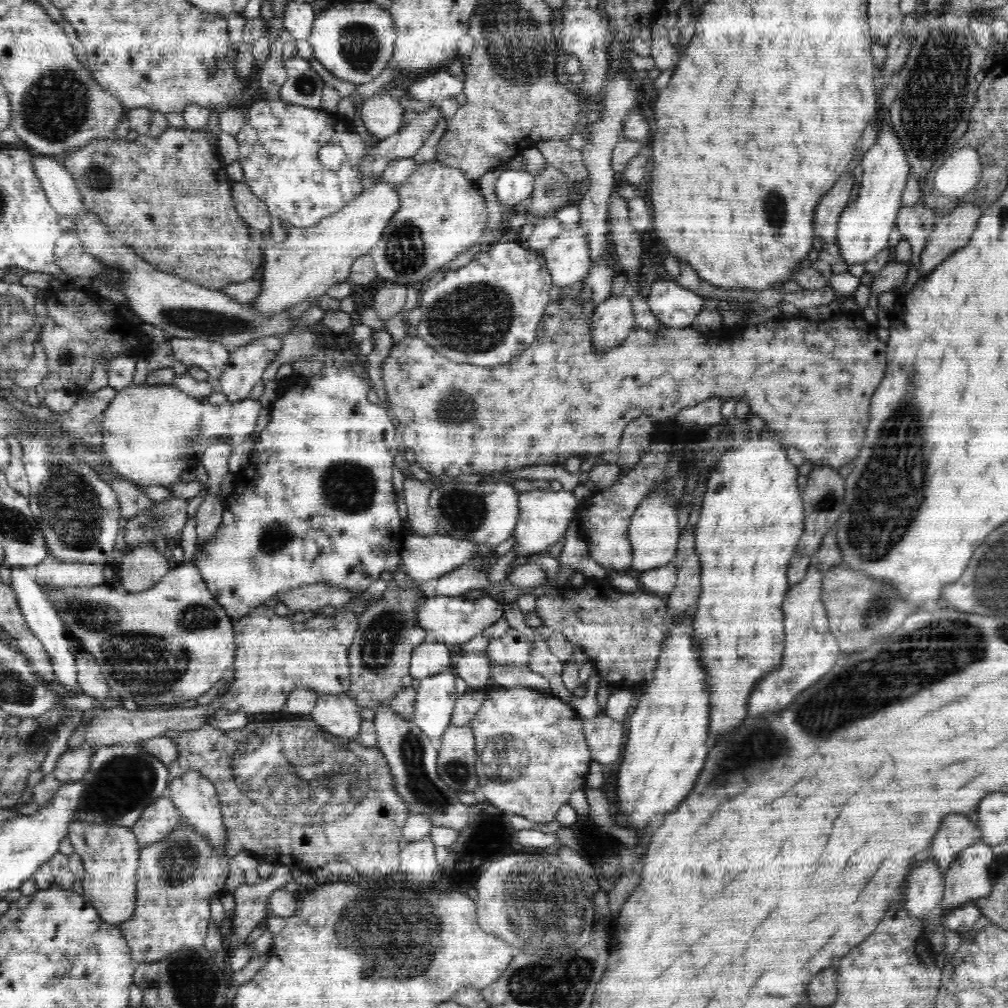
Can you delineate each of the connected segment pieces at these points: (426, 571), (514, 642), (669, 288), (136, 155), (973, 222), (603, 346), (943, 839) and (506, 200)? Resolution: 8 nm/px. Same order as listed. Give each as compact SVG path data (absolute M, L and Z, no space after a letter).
M451 535L446 536L407 536L402 544L400 557L406 568L406 575L415 584L423 585L427 580L438 578L451 572L453 569L468 564L476 556L481 555L481 546L474 542L456 539Z
M510 627L500 638L489 639L489 644L484 652L489 663L498 667L514 665L529 668L531 664L532 641L526 635Z
M650 281L647 305L666 329L692 327L709 298L700 296L672 281Z
M213 110L204 130L169 127L157 137L132 135L124 139L112 134L65 152L61 157L86 209L110 227L118 240L131 246L156 270L216 291L229 284L258 277L263 254L237 213L230 193L230 179L223 174L227 164L214 143L221 133L220 114Z
M971 201L960 203L952 212L938 218L920 255L920 276L928 276L946 256L968 244L983 211L984 207Z
M620 283L612 295L598 304L593 314L592 341L597 352L606 352L626 340L636 328L632 302L622 295Z
M964 815L946 816L938 828L938 834L934 835L930 856L934 857L938 867L946 871L958 852L981 838L980 827L974 818Z
M508 170L500 176L496 195L502 204L510 208L526 200L534 192L534 176L530 172Z

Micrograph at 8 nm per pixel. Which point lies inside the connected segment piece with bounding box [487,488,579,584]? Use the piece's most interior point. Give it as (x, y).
(544, 516)

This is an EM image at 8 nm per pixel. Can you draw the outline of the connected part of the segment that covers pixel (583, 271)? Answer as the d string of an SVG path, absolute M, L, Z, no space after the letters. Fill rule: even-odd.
M579 224L574 230L558 234L542 255L553 277L553 285L561 289L579 285L591 268L589 244Z

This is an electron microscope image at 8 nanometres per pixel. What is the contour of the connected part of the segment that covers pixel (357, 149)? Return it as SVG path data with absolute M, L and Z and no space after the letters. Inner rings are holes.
M270 97L252 104L246 125L236 138L244 183L266 203L270 213L269 241L284 242L291 229L314 226L322 218L340 212L368 186L358 171L366 147L355 125L341 116ZM326 144L344 148L346 159L338 170L326 169L318 159L318 151Z

